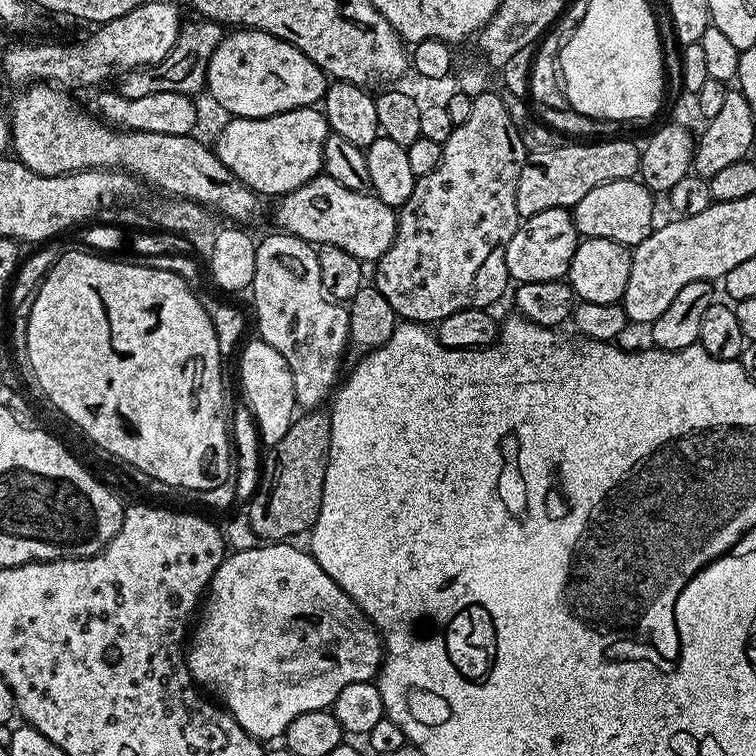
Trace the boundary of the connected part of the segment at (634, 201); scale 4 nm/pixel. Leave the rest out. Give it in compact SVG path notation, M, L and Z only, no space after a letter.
M636 178L594 186L574 209L577 233L584 238L610 238L625 246L640 244L657 223L656 204L652 200L654 193Z

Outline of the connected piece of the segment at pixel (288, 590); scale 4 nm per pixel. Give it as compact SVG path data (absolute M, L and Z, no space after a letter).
M260 542L255 548L241 548L225 555L224 561L212 575L210 585L212 601L208 605L206 605L207 603L203 605L205 620L201 622L196 637L194 637L195 632L191 637L190 647L186 652L188 673L192 676L193 681L201 689L209 688L209 690L204 690L211 693L223 705L228 713L240 723L242 730L246 730L253 738L261 742L272 740L275 736L276 739L283 737L284 731L288 729L290 722L294 722L294 718L298 718L298 714L331 709L332 703L336 701L338 694L342 694L342 690L346 690L346 686L363 680L371 681L379 673L382 663L382 637L376 625L353 602L350 594L346 594L346 590L342 590L342 586L338 586L338 582L334 582L334 578L330 578L330 574L326 574L326 570L322 570L322 566L318 566L311 551L304 549L303 552L294 545L295 543L292 542Z

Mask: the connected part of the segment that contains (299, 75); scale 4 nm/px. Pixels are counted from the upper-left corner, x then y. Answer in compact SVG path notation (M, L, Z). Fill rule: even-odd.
M232 30L220 41L208 63L207 95L212 95L233 117L266 118L274 114L289 112L295 108L311 108L324 98L329 81L326 73L317 64L310 62L302 50L290 46L290 42L279 40L268 32L255 30Z

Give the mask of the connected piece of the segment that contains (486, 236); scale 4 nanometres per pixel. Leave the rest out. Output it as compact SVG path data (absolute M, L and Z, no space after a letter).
M485 90L472 98L470 118L453 127L450 138L446 138L446 142L441 147L438 166L434 166L434 170L430 170L430 174L416 177L416 185L410 198L406 198L406 202L398 210L394 242L390 246L390 250L386 250L386 254L382 254L382 258L375 261L374 264L374 268L376 268L374 287L382 294L382 298L386 298L386 302L390 302L390 306L401 321L432 326L442 318L450 318L450 314L458 314L458 310L491 309L492 303L507 290L508 284L510 285L510 277L506 270L506 246L510 242L510 238L514 238L517 228L522 223L522 217L518 214L516 191L518 190L518 174L522 174L525 155L526 149L520 137L520 131L516 129L510 118L510 110L506 110L504 96L501 93L492 92L492 90Z

